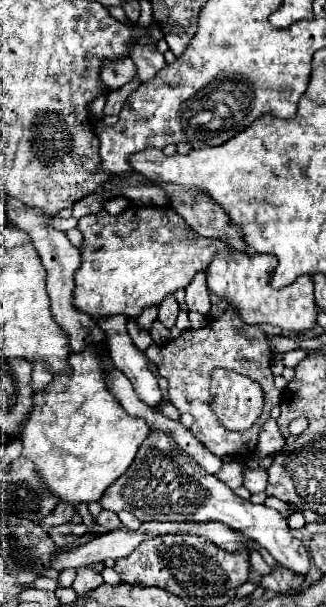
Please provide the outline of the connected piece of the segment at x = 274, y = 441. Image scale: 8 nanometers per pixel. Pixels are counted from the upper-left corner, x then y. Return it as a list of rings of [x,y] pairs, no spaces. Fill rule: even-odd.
[[[267,419],[265,425],[261,427],[259,431],[259,445],[257,445],[257,451],[265,457],[265,455],[273,455],[281,449],[283,445],[283,437],[277,429],[277,423],[275,419]]]

